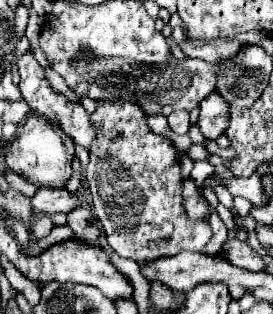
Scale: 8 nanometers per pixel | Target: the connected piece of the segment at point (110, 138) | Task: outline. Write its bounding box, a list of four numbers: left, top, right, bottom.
[86,102,212,266]

